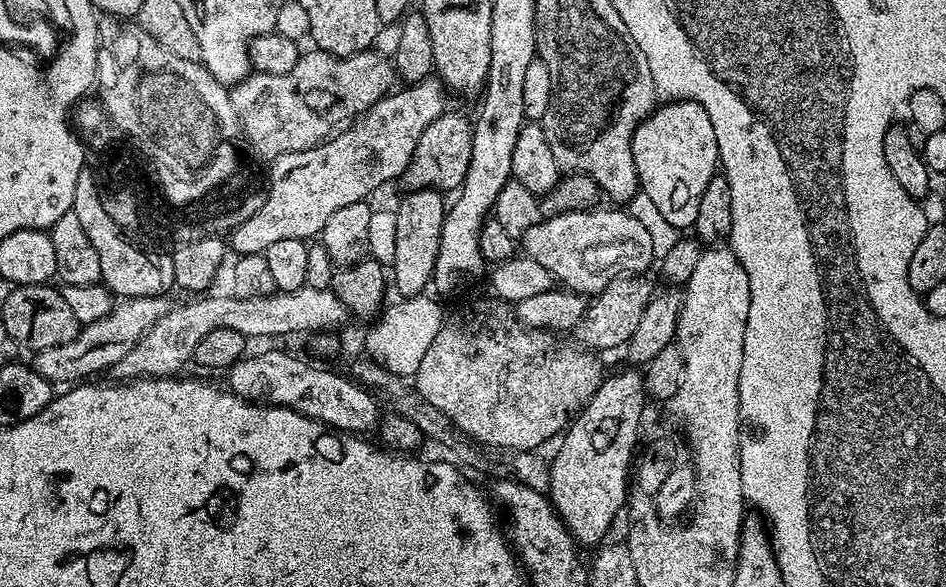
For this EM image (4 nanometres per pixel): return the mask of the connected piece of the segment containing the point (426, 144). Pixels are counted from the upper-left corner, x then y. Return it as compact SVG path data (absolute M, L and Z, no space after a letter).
M446 110L426 130L422 130L422 136L418 138L414 146L412 157L408 160L408 167L402 175L404 188L415 190L417 188L431 188L448 194L459 189L466 178L466 170L470 166L470 154L472 153L472 126L473 121L468 120L460 112Z

